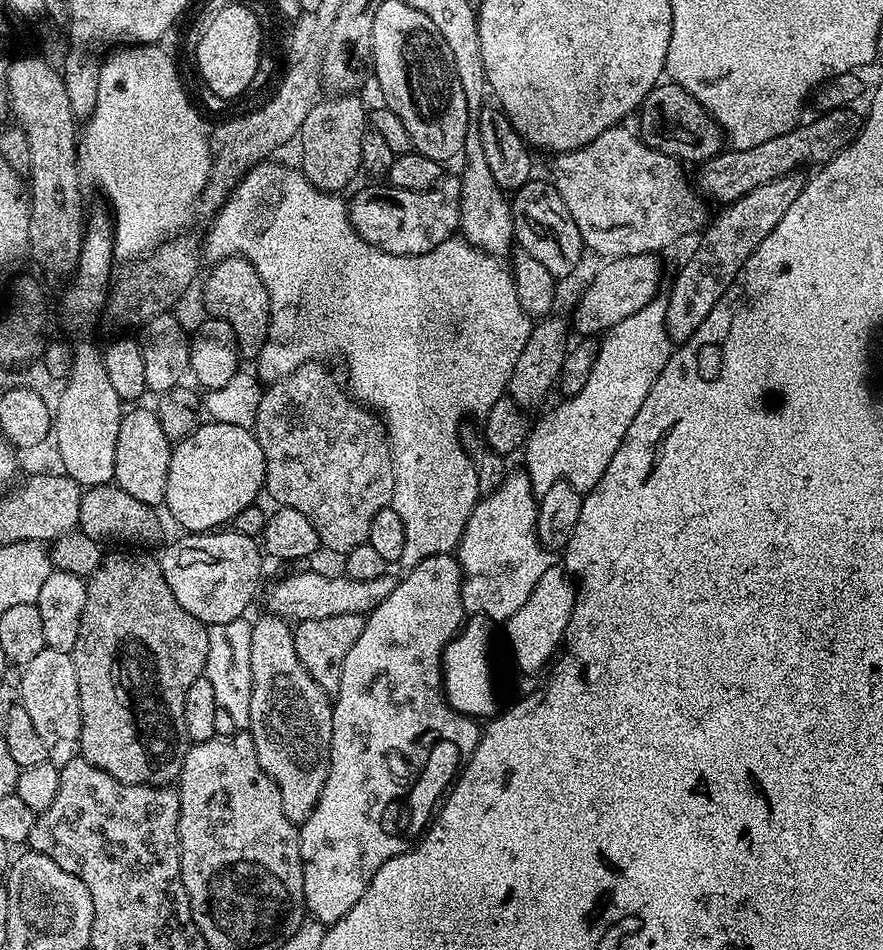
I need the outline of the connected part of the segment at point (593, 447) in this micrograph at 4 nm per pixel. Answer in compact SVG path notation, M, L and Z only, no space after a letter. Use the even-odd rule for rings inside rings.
M655 298L636 314L618 322L603 333L600 353L584 380L584 385L565 404L552 408L540 421L531 425L527 441L522 449L523 471L530 478L532 493L537 498L546 494L550 484L560 477L560 456L568 456L566 481L573 484L581 494L591 490L606 474L610 458L618 454L630 422L634 422L650 386L662 374L662 366L674 351L672 340L666 330L667 299Z

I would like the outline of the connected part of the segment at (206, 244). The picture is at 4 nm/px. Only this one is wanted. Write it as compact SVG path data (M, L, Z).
M261 162L259 164L252 165L247 172L244 173L240 178L239 184L232 189L227 200L223 204L219 205L216 217L212 220L212 229L208 232L208 237L203 237L202 240L202 252L205 257L209 256L209 261L215 262L217 260L222 260L226 256L243 256L244 259L250 261L254 266L254 270L258 270L258 278L262 278L262 282L266 286L268 291L268 301L270 302L270 322L268 323L268 337L266 342L262 346L258 359L255 361L256 367L255 371L258 373L258 376L261 381L271 382L273 380L280 380L283 376L288 376L294 371L298 366L303 364L311 364L313 362L328 361L335 358L335 356L341 356L344 359L344 364L348 367L348 384L346 380L346 388L349 393L355 399L359 400L361 404L366 408L371 408L375 410L382 417L384 421L384 429L388 431L388 445L392 451L392 465L394 466L394 494L392 495L391 508L398 514L398 518L402 518L402 530L406 530L406 543L402 546L402 558L398 562L401 569L407 570L418 566L418 562L422 562L426 558L430 558L434 554L449 554L455 549L456 545L460 543L462 538L462 530L466 526L466 522L470 518L470 514L474 506L476 505L477 500L480 499L482 493L480 487L478 486L478 474L476 473L476 466L472 463L472 457L464 451L464 446L462 443L462 427L460 428L460 419L463 418L467 412L480 412L479 414L486 414L490 410L490 406L494 406L496 400L501 399L502 396L502 382L506 382L510 378L510 374L514 370L514 362L518 362L518 354L522 354L522 350L526 346L526 338L528 337L529 332L532 331L533 321L530 319L527 314L522 310L522 306L518 306L518 298L516 297L516 291L514 290L514 282L512 281L512 273L507 267L504 268L497 257L491 256L490 253L485 252L481 249L473 247L472 244L468 243L467 240L463 238L453 238L442 242L442 246L434 246L432 252L427 252L426 254L418 254L417 256L403 256L402 254L390 254L386 250L381 248L375 248L370 242L366 242L360 235L354 230L352 225L352 219L348 216L348 204L346 200L343 200L345 197L343 195L337 194L335 192L323 192L320 188L315 188L314 185L305 178L304 173L297 170L295 167L288 168L284 172L284 168L280 164L268 164L272 162Z

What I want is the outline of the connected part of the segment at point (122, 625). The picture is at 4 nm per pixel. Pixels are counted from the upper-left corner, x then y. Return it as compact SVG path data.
M120 552L117 556L105 555L101 559L100 565L93 570L91 576L87 577L86 583L88 593L86 594L86 606L82 606L82 622L78 626L78 642L74 642L70 653L78 678L78 699L81 702L79 755L86 762L98 766L98 770L118 778L118 782L123 784L171 785L179 777L184 765L184 756L190 747L182 710L186 706L186 690L190 690L194 678L204 675L206 654L208 653L208 629L202 621L194 618L194 614L189 614L187 610L182 610L182 606L178 606L178 598L174 598L170 586L166 586L166 578L160 569L160 561L155 555L131 556L128 552Z

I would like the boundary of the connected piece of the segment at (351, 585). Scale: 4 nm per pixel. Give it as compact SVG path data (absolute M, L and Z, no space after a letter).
M296 572L285 580L280 580L268 592L267 611L274 616L283 616L289 622L299 622L310 618L334 618L334 614L358 614L364 616L373 612L394 590L397 577L385 574L380 578L370 578L370 582L354 582L348 576L337 574L327 576L324 572Z

